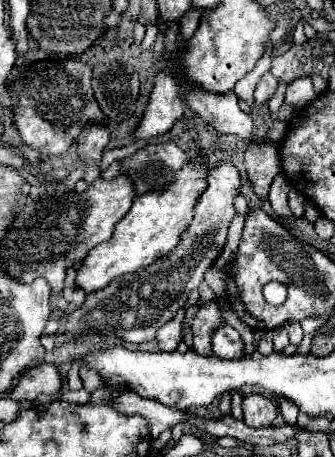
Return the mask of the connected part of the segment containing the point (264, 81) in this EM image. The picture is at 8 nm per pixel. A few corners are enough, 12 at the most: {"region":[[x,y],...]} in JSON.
{"region":[[264,73],[256,91],[256,105],[264,105],[274,95],[278,81]]}

